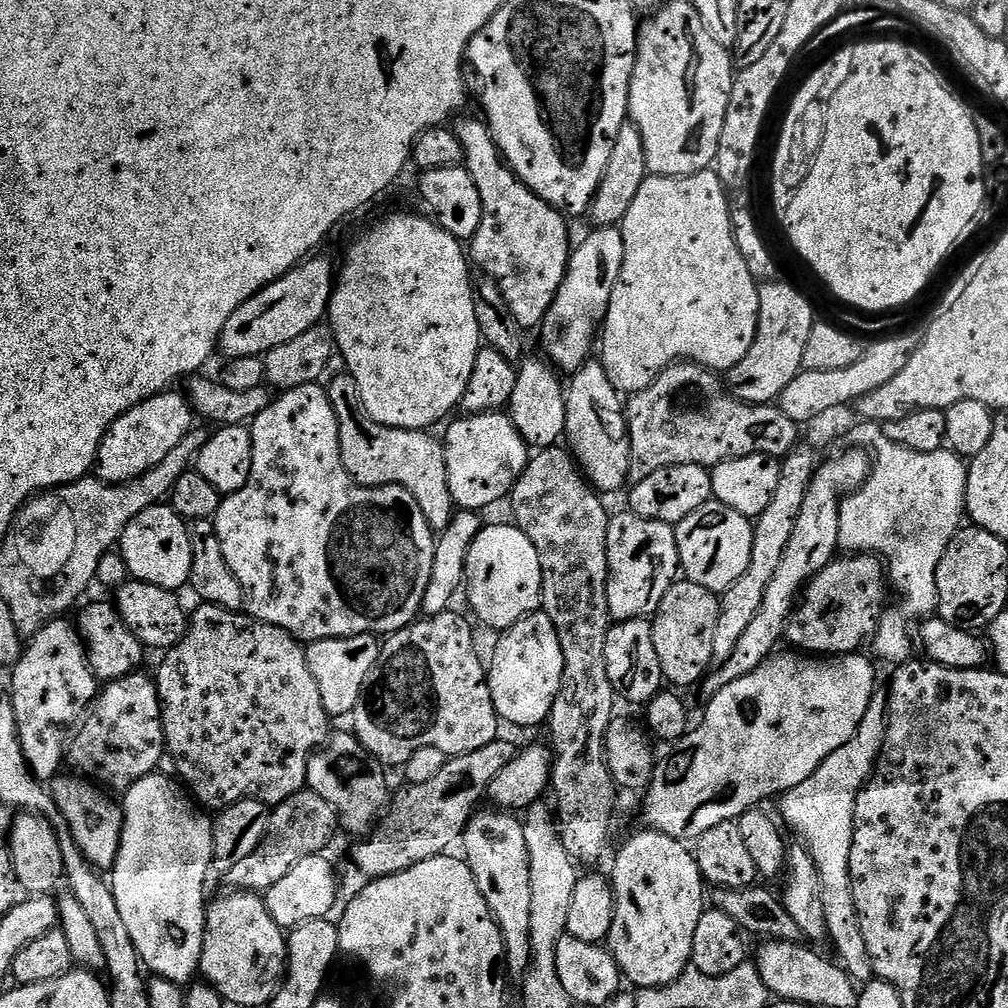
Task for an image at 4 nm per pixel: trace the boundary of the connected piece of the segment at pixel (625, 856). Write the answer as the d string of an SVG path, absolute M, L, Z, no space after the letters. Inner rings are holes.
M643 830L636 832L620 849L616 852L616 861L612 864L610 871L610 883L612 891L616 893L616 909L614 910L614 922L608 931L606 947L611 952L613 958L618 962L623 979L632 983L636 988L661 988L670 982L674 982L682 975L692 963L692 951L694 950L694 930L698 930L698 922L702 914L706 911L706 881L700 872L700 867L696 861L693 849L683 840L675 840L661 832Z

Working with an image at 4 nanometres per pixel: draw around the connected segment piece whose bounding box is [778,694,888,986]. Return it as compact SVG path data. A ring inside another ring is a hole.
M877 694L872 697L870 710L866 710L866 718L862 718L862 726L858 726L856 736L842 746L842 750L834 750L806 782L794 786L779 797L780 816L783 823L793 828L801 836L803 847L807 848L818 866L818 874L822 878L822 894L826 902L827 939L836 947L839 963L857 985L863 986L873 979L870 966L870 954L866 950L866 938L862 938L862 926L858 918L858 910L854 906L854 894L850 882L850 846L854 838L854 810L856 796L860 789L868 783L872 775L876 759L880 757L882 742L888 725L888 697Z

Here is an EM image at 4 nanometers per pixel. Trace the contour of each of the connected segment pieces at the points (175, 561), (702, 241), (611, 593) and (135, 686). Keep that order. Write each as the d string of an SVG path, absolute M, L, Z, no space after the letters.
M167 503L152 504L129 522L121 534L118 551L133 580L150 582L154 586L173 590L180 590L180 587L184 588L189 583L192 546L187 523Z
M715 170L690 174L689 176L653 176L648 175L638 186L638 194L634 202L630 202L630 210L626 210L626 218L619 225L621 236L625 242L625 257L622 261L621 273L617 285L610 294L608 313L604 316L602 325L602 339L598 344L598 360L603 364L609 382L620 394L635 394L646 390L652 385L658 373L677 362L691 362L701 364L703 368L710 368L717 374L727 373L729 368L738 366L746 354L750 354L750 346L754 346L754 338L758 330L758 298L760 297L757 280L746 268L745 258L742 258L738 244L734 240L734 230L731 229L732 208L728 204L729 193L718 178Z
M623 510L608 521L608 614L613 621L642 620L656 615L666 590L676 583L681 571L676 545L676 529L661 520L642 518L636 512Z
M137 670L129 676L109 680L99 689L78 731L69 739L66 764L83 779L123 794L134 782L153 775L165 755L160 691L149 673L147 676L144 670Z

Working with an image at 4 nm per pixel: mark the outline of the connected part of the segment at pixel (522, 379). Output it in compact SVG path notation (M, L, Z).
M528 358L519 365L514 382L514 394L510 394L510 402L506 409L518 434L532 450L559 445L566 426L565 385L563 383L560 385L561 377L557 369L553 368L547 359L539 359L529 360Z

